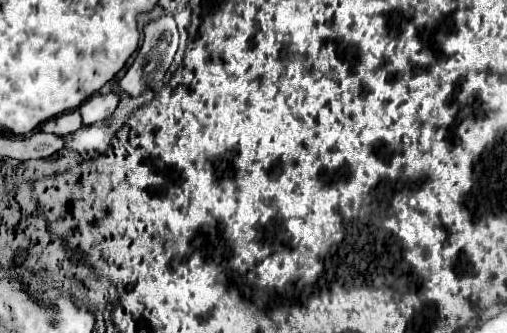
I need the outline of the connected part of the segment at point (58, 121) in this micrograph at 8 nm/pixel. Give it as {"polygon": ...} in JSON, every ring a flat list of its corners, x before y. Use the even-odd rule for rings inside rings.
{"polygon":[[73,109,73,111,69,111,69,113,57,115,57,117,49,119,47,123,43,123,43,125,41,125,41,131,45,131,45,133,55,133,55,135,65,137,65,135,77,131,81,125,83,125,83,121,81,121,81,117,79,117,79,109]]}

